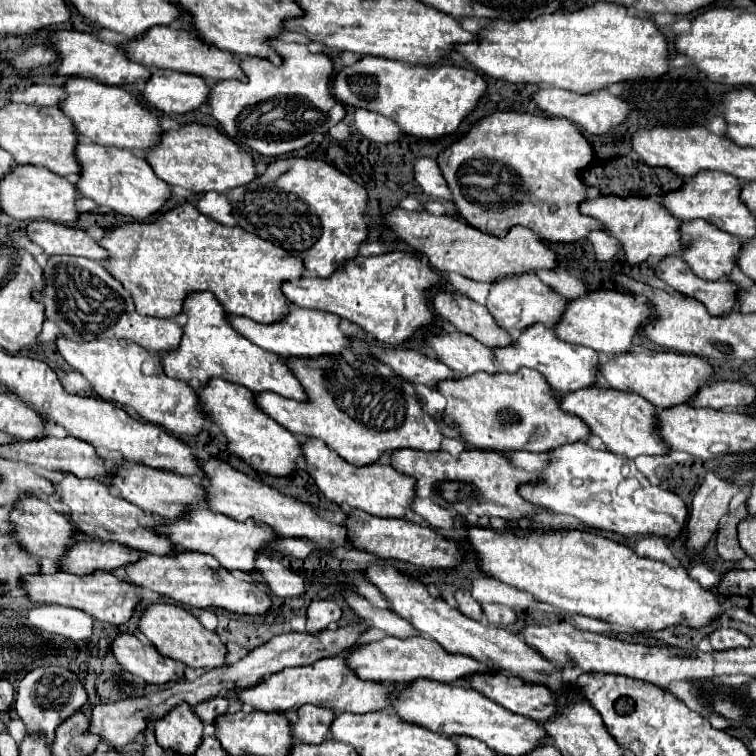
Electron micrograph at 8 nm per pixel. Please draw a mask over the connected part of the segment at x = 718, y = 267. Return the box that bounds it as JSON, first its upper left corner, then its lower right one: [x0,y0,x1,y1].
[680,219,744,281]

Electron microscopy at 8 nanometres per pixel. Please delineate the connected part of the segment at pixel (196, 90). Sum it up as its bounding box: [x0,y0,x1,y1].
[142,71,208,113]

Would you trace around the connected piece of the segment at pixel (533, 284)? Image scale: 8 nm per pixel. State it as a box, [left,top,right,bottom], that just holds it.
[486,273,566,329]

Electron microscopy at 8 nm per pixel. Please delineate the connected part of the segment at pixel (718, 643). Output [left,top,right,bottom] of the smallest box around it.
[708,627,750,649]

